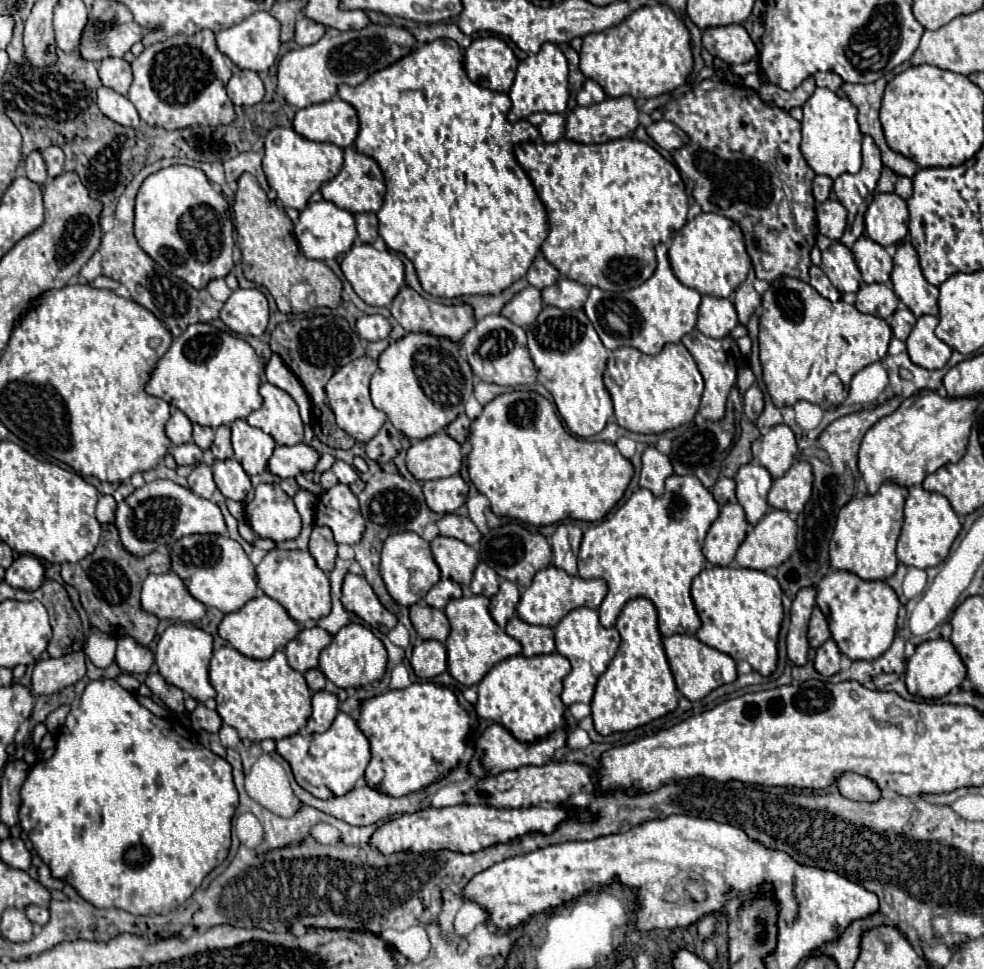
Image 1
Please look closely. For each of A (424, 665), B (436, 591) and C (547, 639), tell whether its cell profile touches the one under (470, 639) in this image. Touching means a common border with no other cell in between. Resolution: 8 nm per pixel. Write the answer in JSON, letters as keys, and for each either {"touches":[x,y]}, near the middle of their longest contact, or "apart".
{"A":{"touches":[447,656]},"B":{"touches":[452,599]},"C":{"touches":[515,639]}}

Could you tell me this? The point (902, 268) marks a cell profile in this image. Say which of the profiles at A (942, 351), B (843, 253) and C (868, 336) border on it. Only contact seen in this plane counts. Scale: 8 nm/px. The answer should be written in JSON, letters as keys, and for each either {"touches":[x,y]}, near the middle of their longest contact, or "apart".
{"A":{"touches":[927,314]},"B":"apart","C":"apart"}

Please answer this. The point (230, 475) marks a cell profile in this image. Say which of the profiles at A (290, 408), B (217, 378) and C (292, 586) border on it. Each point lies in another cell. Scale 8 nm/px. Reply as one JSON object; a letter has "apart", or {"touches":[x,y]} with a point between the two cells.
{"A":"apart","B":"apart","C":"apart"}

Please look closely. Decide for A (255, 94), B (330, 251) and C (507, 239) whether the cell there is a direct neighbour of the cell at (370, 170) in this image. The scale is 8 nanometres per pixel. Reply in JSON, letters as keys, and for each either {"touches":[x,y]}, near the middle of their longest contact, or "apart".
{"A":"apart","B":{"touches":[339,207]},"C":{"touches":[381,171]}}

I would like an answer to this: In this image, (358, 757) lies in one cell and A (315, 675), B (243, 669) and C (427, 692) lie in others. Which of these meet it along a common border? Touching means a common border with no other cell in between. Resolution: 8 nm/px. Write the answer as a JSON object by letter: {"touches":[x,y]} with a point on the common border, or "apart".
{"A":"apart","B":{"touches":[289,735]},"C":{"touches":[369,747]}}

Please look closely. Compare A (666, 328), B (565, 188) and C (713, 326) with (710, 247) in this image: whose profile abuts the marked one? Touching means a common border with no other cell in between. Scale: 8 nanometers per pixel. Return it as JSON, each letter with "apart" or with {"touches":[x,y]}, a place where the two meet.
{"A":{"touches":[677,277]},"B":{"touches":[677,230]},"C":{"touches":[716,296]}}

